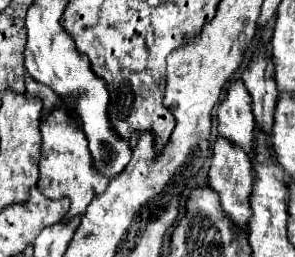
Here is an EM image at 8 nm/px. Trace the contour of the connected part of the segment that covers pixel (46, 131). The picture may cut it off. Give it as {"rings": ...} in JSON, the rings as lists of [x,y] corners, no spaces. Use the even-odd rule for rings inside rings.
{"rings":[[[26,77],[26,95],[28,97],[30,95],[40,97],[44,103],[44,111],[48,113],[40,125],[42,155],[40,155],[38,189],[48,199],[68,197],[70,199],[70,211],[64,217],[64,221],[70,221],[72,217],[86,213],[86,205],[92,201],[92,197],[104,193],[104,189],[108,187],[108,179],[104,175],[100,177],[100,173],[94,169],[94,161],[92,161],[92,155],[88,151],[88,141],[84,137],[78,121],[72,119],[64,107],[54,109],[54,105],[60,103],[58,95],[52,93],[52,89],[48,89],[44,85],[36,85],[36,81],[32,81],[30,77]]]}

